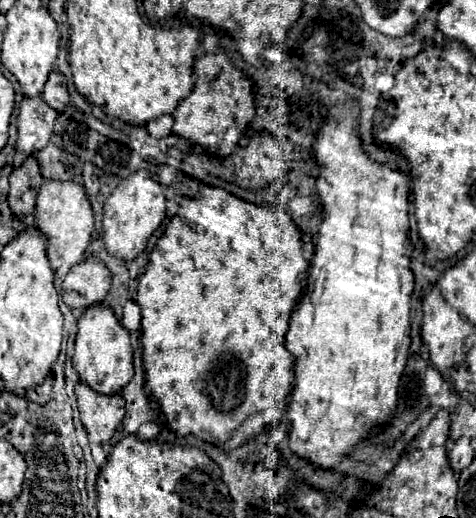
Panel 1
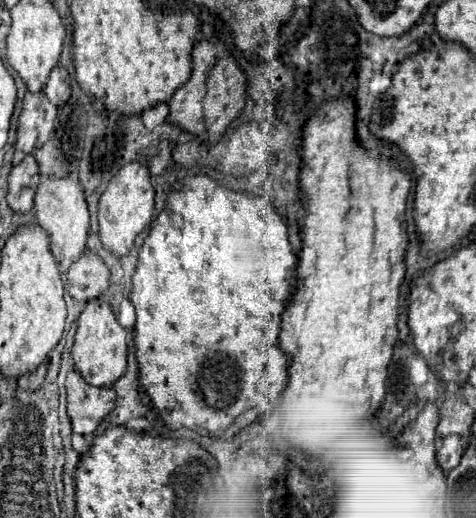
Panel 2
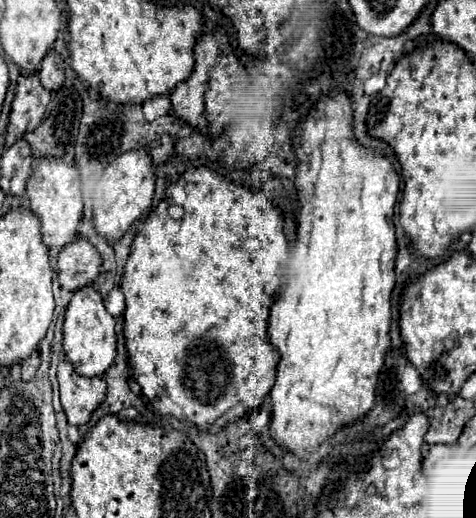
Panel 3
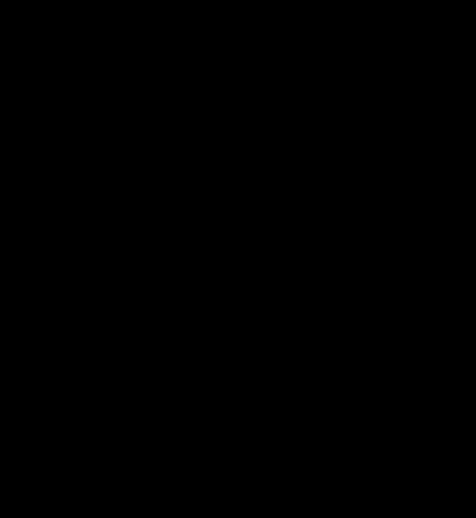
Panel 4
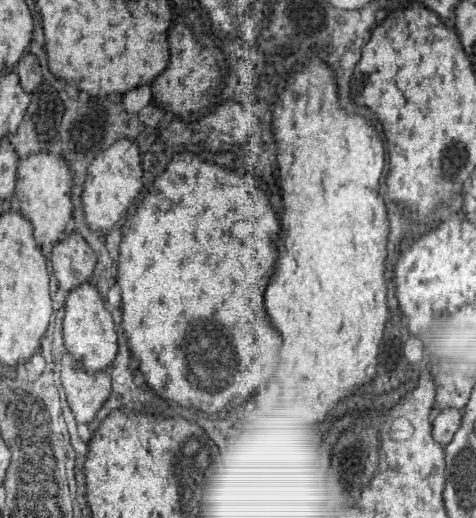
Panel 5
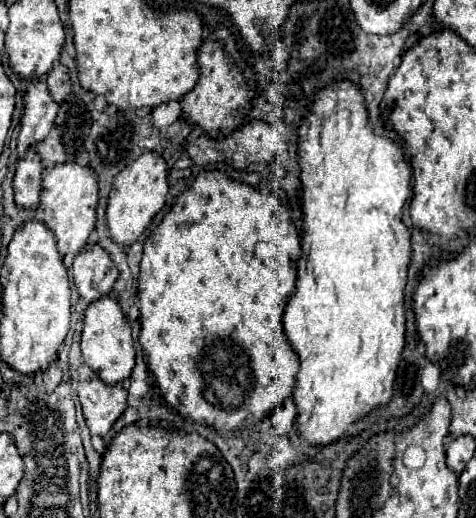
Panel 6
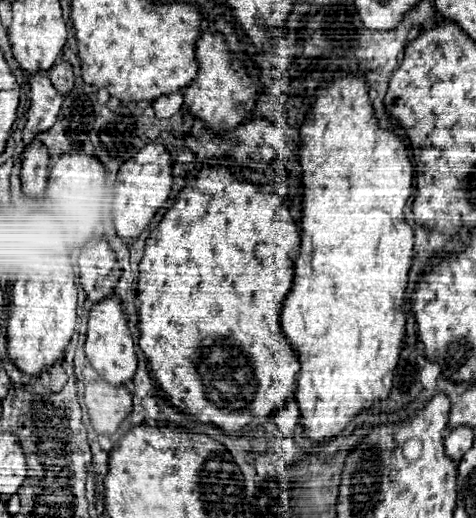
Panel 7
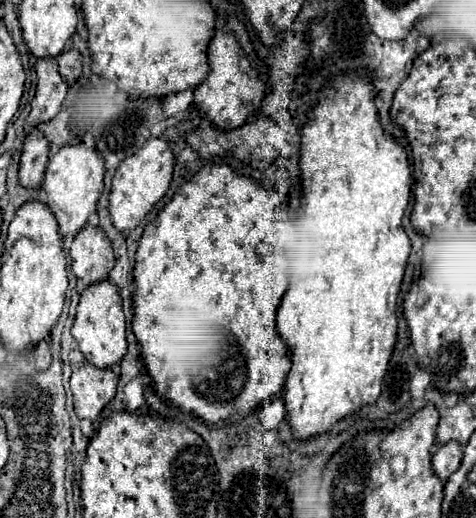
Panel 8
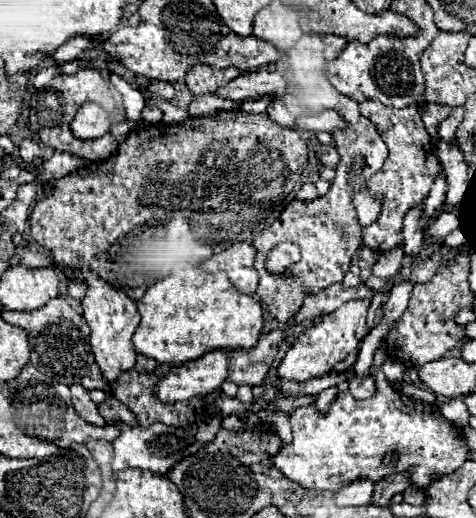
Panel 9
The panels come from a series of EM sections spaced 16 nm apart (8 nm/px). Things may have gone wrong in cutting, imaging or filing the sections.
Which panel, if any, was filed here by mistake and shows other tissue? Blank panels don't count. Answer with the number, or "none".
9

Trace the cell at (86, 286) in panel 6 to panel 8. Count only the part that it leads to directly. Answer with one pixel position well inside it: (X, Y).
(92, 257)

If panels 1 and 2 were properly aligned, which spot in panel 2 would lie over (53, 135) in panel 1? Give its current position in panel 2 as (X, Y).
(52, 134)

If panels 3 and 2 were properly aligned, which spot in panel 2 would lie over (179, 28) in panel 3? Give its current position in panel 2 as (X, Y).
(177, 32)

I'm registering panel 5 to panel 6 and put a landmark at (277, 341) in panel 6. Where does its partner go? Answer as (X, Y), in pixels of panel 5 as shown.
(258, 320)

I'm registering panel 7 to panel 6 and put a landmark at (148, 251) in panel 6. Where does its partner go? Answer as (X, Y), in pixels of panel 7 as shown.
(149, 251)

